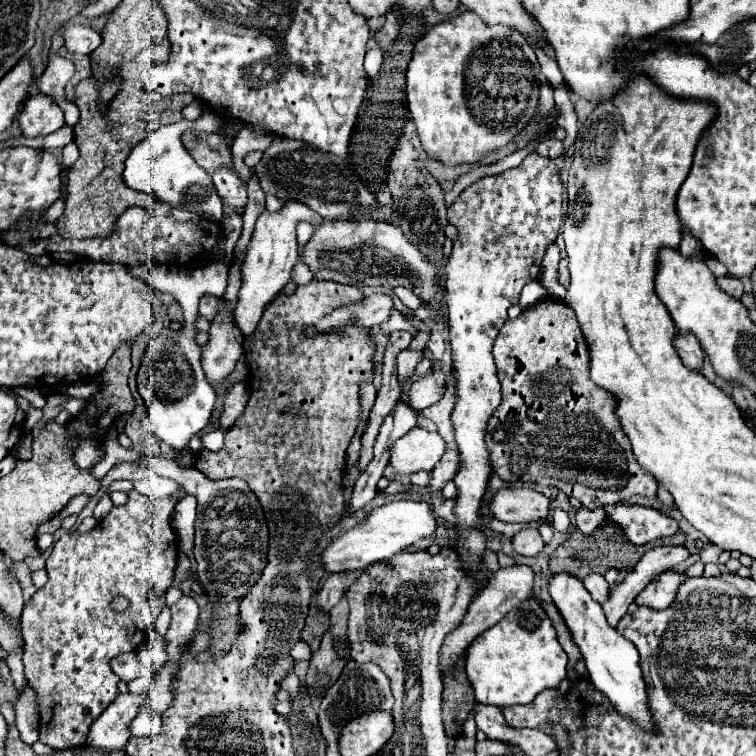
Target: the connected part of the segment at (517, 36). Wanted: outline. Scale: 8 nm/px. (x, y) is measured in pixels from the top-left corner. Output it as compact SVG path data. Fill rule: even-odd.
M465 11L431 27L417 43L407 65L407 103L427 155L443 165L473 165L485 153L513 141L531 121L539 105L541 67L525 37L507 25L487 25L477 13Z

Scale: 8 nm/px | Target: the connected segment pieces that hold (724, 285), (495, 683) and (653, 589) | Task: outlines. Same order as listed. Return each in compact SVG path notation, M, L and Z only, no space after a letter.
M731 275L719 277L719 279L717 279L717 285L719 285L725 293L729 293L731 297L735 297L735 299L741 299L741 295L743 295L743 283L741 283L741 279L735 279L735 277L731 277Z
M527 599L513 611L509 611L495 627L487 629L467 649L465 659L465 673L473 687L473 695L477 703L485 705L497 705L497 707L509 707L509 705L525 705L531 703L537 693L541 693L547 687L559 687L559 683L567 675L567 655L561 649L555 629L549 621L549 617L543 613L539 601Z
M665 571L661 573L659 577L655 577L655 581L651 581L643 593L637 595L635 603L638 606L645 605L645 607L651 607L651 609L667 609L673 601L675 601L675 595L677 595L677 589L679 585L687 579L685 573L679 573L679 571Z

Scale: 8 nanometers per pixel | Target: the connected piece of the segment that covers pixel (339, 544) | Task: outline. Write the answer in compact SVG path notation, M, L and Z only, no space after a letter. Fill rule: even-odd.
M395 501L387 503L379 509L373 509L369 517L365 517L361 523L357 523L347 533L341 533L331 539L331 543L321 551L319 563L327 573L343 573L353 569L367 569L373 563L379 563L391 555L397 555L405 551L409 545L415 545L423 541L425 537L431 537L437 529L435 515L429 503L425 501Z

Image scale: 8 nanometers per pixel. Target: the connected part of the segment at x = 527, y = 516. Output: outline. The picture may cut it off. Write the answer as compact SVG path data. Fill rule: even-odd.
M501 487L491 497L491 513L505 523L531 523L547 517L549 499L535 489L527 487Z

